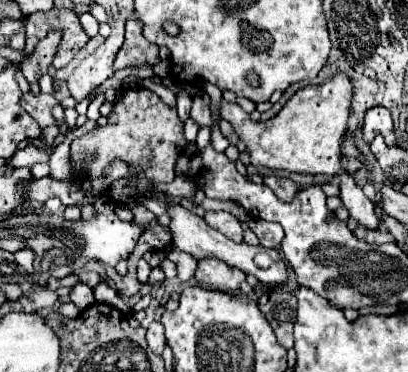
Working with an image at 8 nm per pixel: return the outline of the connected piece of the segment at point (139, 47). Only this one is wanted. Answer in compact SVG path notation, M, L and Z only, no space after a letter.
M129 17L125 23L125 43L119 49L113 71L125 69L125 67L141 67L141 65L156 65L160 61L159 47L151 45L141 35L143 25L139 25L139 19Z

